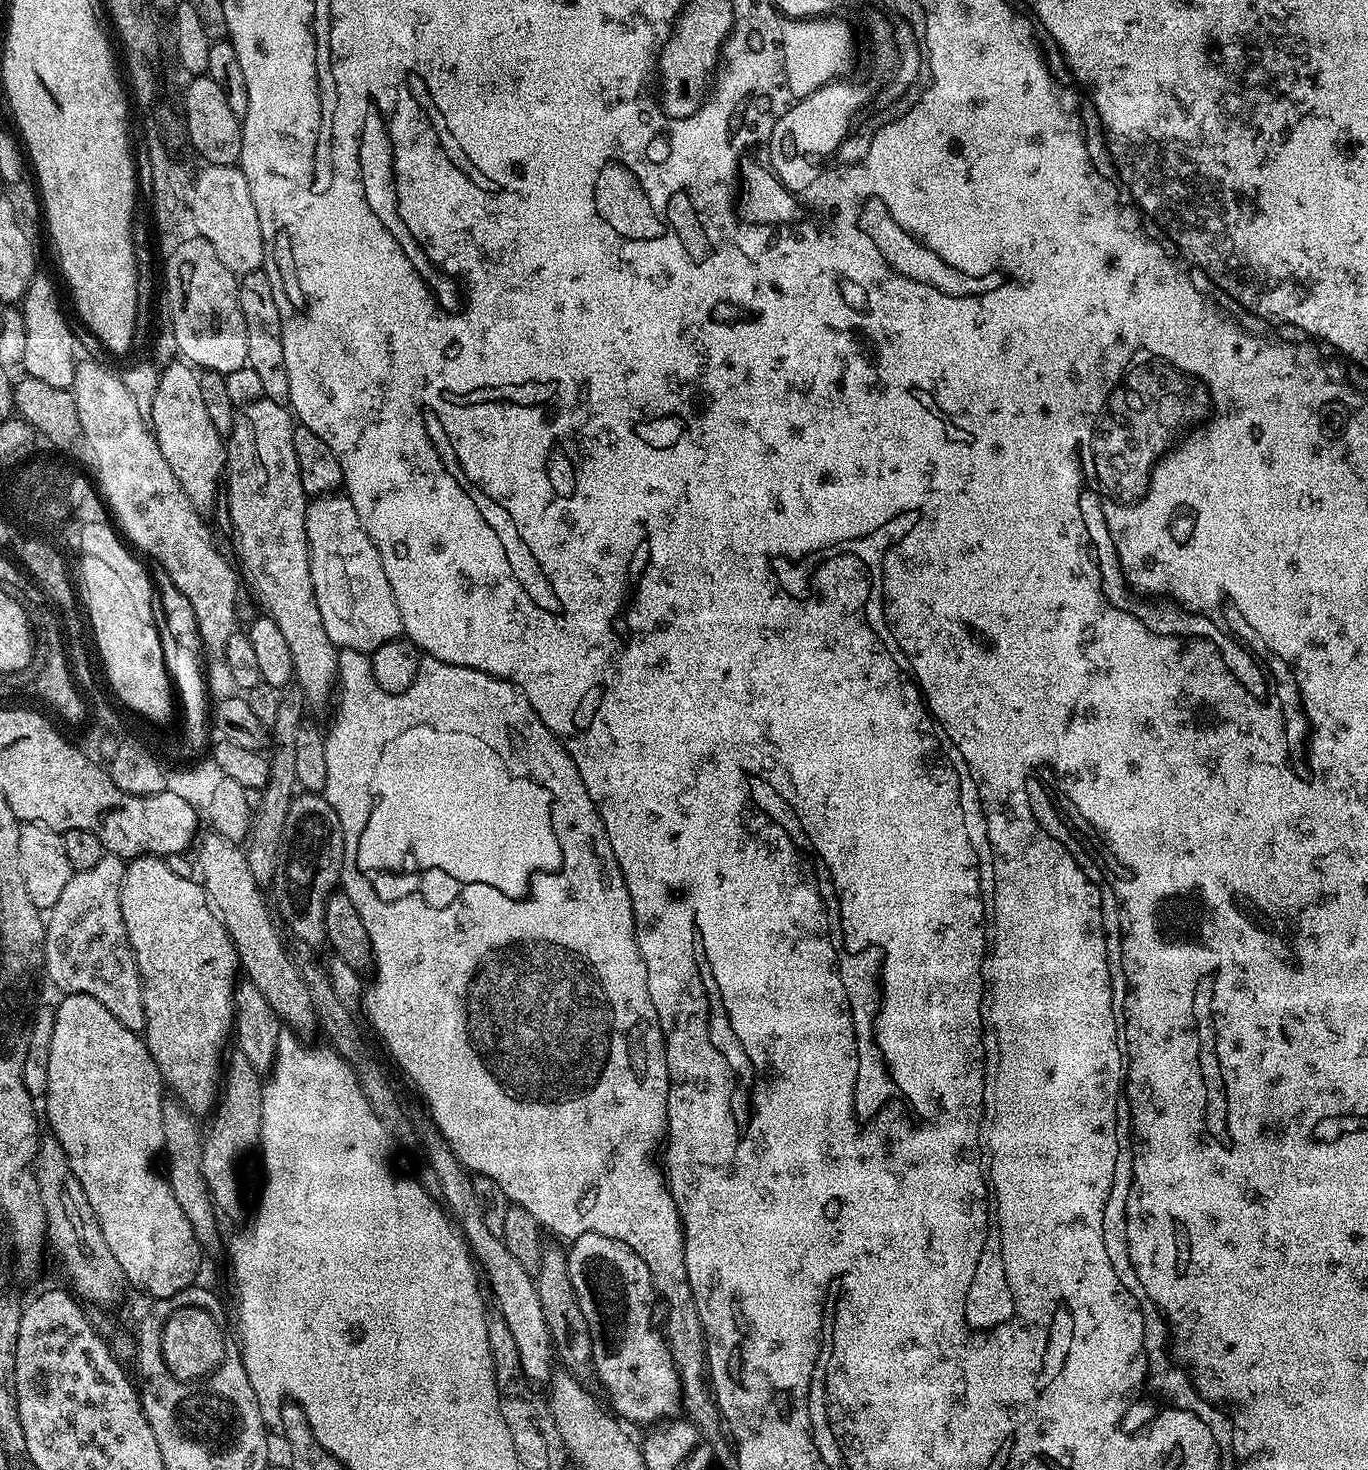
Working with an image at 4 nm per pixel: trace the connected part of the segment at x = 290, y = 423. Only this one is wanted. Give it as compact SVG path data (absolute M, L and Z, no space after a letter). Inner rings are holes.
M266 399L239 409L231 436L226 440L226 492L228 516L236 531L239 571L252 583L267 615L278 622L278 630L290 645L293 677L303 689L309 705L333 699L340 674L340 652L330 642L310 578L310 549L306 514L310 497L302 490L298 458L294 454L294 416L283 404Z

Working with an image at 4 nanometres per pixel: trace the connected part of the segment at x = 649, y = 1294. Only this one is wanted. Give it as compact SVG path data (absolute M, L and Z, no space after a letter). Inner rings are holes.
M587 1232L571 1244L572 1249L566 1252L570 1282L574 1282L578 1306L582 1306L590 1330L594 1376L609 1392L611 1411L629 1425L652 1426L675 1417L682 1408L680 1376L670 1358L667 1340L652 1329L654 1289L646 1262L626 1242L602 1234Z

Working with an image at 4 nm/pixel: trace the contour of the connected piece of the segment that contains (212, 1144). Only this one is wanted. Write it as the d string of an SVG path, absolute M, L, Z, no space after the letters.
M233 1051L222 1068L222 1083L210 1113L212 1125L206 1128L202 1150L202 1178L206 1178L212 1203L221 1213L236 1216L240 1212L240 1180L236 1177L236 1159L247 1148L255 1149L260 1142L262 1126L262 1083L261 1073L256 1072L240 1051Z

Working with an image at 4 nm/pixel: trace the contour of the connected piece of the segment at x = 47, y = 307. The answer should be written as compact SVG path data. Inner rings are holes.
M43 274L33 276L22 301L22 311L26 318L26 358L22 365L23 371L47 385L71 389L78 363L76 336L67 318L60 313L60 296L50 277Z

